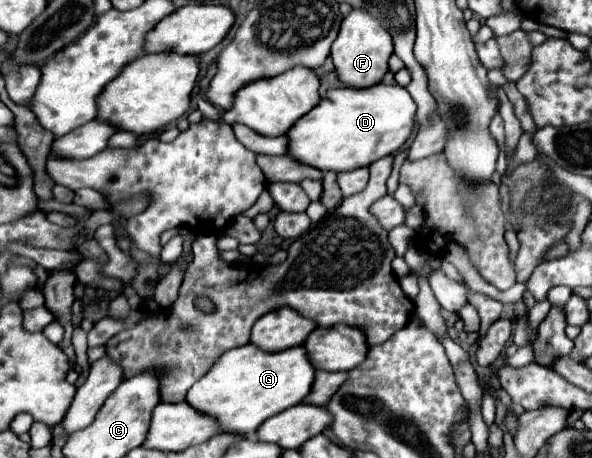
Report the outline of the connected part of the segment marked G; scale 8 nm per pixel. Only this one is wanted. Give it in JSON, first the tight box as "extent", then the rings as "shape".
{"extent":[185,343,315,435],"shape":[[[249,343],[223,353],[223,357],[219,357],[219,361],[215,361],[215,365],[187,391],[185,401],[197,411],[215,417],[221,431],[253,435],[265,419],[301,403],[311,391],[313,375],[315,369],[309,363],[305,347],[299,345],[279,353],[265,353]]]}

